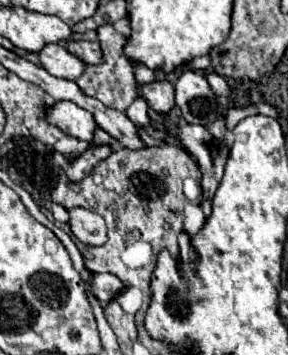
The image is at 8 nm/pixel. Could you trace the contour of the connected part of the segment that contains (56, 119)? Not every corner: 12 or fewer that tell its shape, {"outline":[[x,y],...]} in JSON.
{"outline":[[68,100],[48,106],[48,124],[92,140],[92,114]]}

